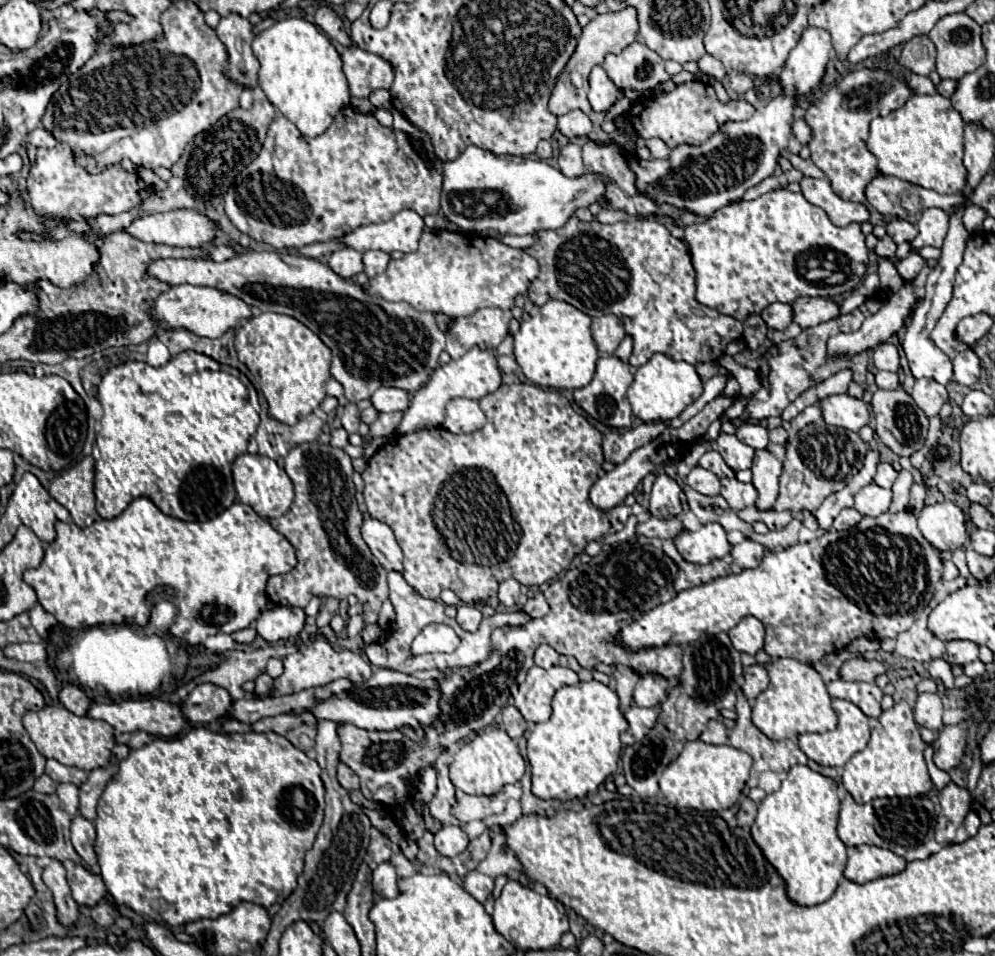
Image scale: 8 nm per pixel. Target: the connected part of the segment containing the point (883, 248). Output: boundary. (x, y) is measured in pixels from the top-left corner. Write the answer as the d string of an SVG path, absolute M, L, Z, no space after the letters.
M885 236L885 238L881 238L881 240L877 240L877 244L875 244L875 254L877 256L883 256L883 258L891 258L891 256L895 256L895 242L889 238L889 236Z

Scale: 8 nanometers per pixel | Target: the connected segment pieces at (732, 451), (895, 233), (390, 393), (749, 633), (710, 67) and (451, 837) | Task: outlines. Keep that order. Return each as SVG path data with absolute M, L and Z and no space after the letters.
M719 434L717 438L717 452L723 456L723 460L727 462L729 468L733 468L735 472L739 470L747 470L751 468L751 460L755 450L747 444L743 444L741 440L737 440L737 436L729 436L729 434Z
M893 218L889 224L887 224L887 234L897 242L911 242L915 236L917 236L917 228L905 220L897 220Z
M379 388L371 396L373 406L379 412L395 412L395 410L407 410L409 406L409 394L401 388Z
M755 616L741 618L741 622L735 628L731 628L727 634L739 652L747 652L753 656L757 650L763 648L765 628Z
M705 54L697 64L699 64L701 72L707 72L707 74L711 74L717 80L723 80L727 74L726 69L721 66L721 62L717 62L717 58L713 58L709 54Z
M443 826L435 834L435 848L443 856L453 858L453 856L461 854L467 846L469 846L469 836L459 826Z

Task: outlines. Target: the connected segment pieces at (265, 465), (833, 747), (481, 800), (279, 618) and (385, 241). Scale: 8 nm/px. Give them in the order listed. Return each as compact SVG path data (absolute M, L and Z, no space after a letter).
M241 454L233 462L233 478L235 478L235 490L239 500L251 506L263 520L283 516L293 502L293 482L285 474L285 470L271 458L259 454Z
M833 700L833 710L837 712L839 724L833 732L823 734L801 734L799 736L799 748L807 754L807 758L815 760L821 766L843 766L853 754L861 752L869 742L869 718L851 702L847 700Z
M509 784L501 792L493 796L457 796L455 804L451 806L451 814L467 824L471 820L485 820L493 814L501 814L505 810L505 804L509 798L521 798L521 786L519 784Z
M277 606L273 610L261 610L255 628L267 642L287 640L297 636L305 626L305 612L297 606Z
M401 210L389 222L359 226L341 240L345 242L345 246L355 248L359 252L415 252L419 246L419 238L423 234L423 226L425 224L419 214L413 214L413 210Z

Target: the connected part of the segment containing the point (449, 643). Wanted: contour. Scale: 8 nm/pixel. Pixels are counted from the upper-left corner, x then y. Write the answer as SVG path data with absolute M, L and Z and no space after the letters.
M429 624L413 642L413 654L425 652L453 652L459 646L459 638L451 626Z

